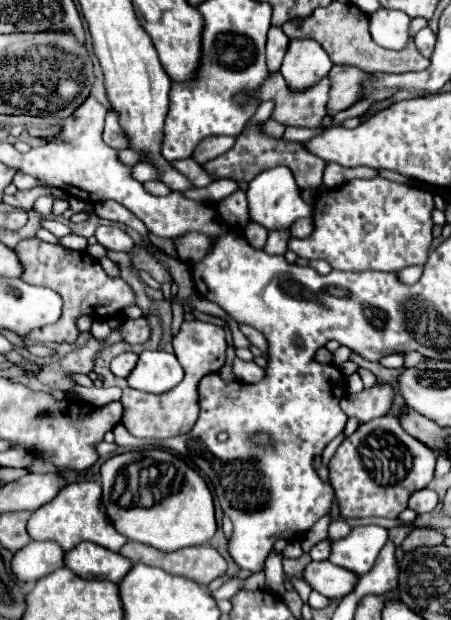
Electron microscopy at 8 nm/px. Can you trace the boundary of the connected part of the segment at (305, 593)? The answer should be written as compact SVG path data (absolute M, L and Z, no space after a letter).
M290 577L290 581L293 583L295 590L298 592L304 603L308 603L309 596L312 589L301 578Z

